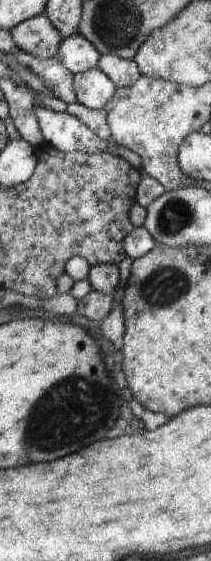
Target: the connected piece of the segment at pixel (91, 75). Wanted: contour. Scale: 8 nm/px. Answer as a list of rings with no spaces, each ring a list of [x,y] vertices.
[[[102,69],[78,73],[75,80],[80,103],[92,110],[105,109],[119,93],[119,87]]]

